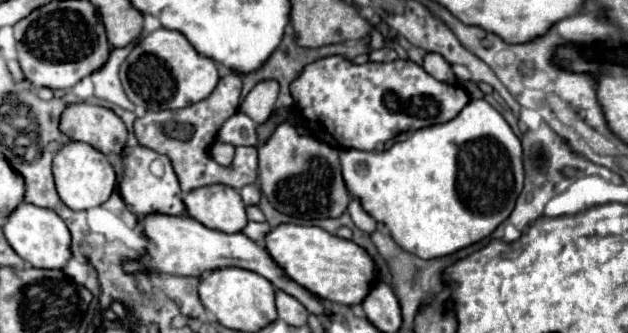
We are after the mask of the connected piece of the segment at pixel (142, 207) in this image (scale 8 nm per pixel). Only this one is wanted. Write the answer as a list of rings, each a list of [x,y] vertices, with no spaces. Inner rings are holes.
[[[135,145],[135,147],[127,147],[119,161],[115,163],[115,171],[117,171],[117,187],[119,193],[127,205],[127,209],[139,217],[147,217],[147,215],[155,215],[155,213],[163,213],[163,215],[183,215],[185,213],[185,203],[183,203],[183,193],[177,181],[177,175],[171,167],[171,161],[165,155],[159,155],[147,147]],[[161,159],[165,165],[165,175],[163,177],[155,177],[149,171],[151,161]]]

